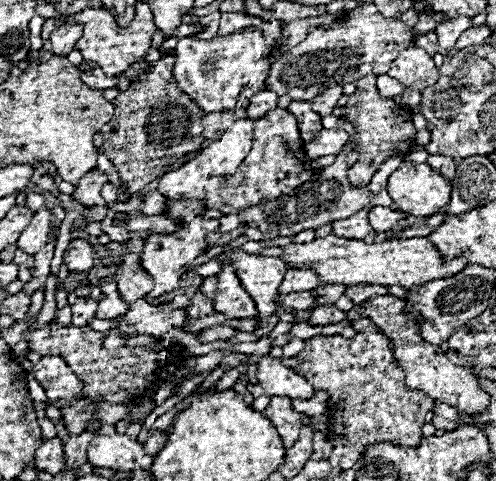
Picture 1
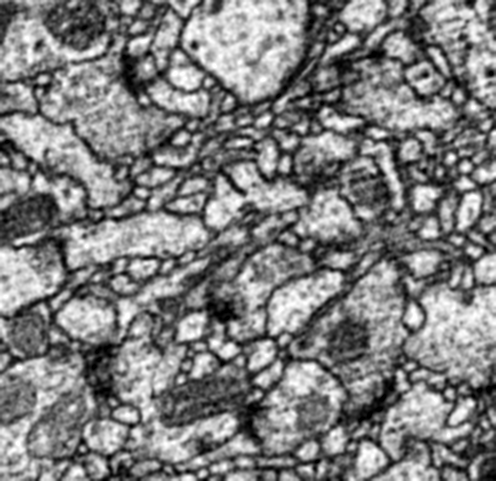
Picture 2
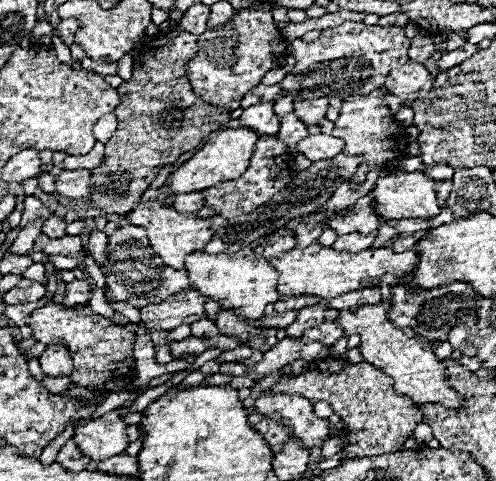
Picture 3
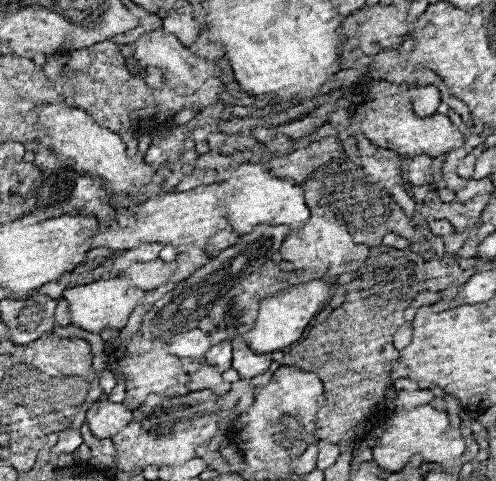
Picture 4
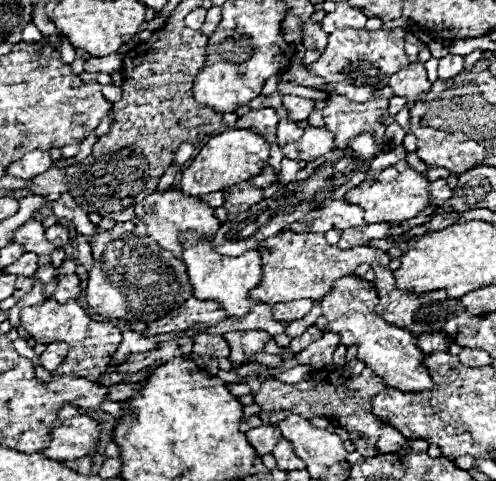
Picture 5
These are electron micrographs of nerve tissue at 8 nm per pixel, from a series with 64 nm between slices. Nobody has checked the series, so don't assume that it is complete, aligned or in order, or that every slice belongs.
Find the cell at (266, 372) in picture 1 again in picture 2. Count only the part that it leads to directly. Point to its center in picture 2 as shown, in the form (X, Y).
(195, 103)

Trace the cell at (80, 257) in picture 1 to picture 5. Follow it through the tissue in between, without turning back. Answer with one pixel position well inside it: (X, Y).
(31, 235)

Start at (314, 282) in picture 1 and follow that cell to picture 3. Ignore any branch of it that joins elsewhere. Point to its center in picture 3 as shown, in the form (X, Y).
(286, 303)

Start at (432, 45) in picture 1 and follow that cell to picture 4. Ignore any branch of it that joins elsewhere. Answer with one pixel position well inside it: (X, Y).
(104, 453)

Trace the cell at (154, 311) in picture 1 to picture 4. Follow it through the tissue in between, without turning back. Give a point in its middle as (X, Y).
(298, 164)

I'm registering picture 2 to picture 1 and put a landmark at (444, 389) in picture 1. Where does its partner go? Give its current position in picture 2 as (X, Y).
(28, 124)

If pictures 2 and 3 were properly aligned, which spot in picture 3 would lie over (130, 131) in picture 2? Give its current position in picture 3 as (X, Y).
(341, 378)

